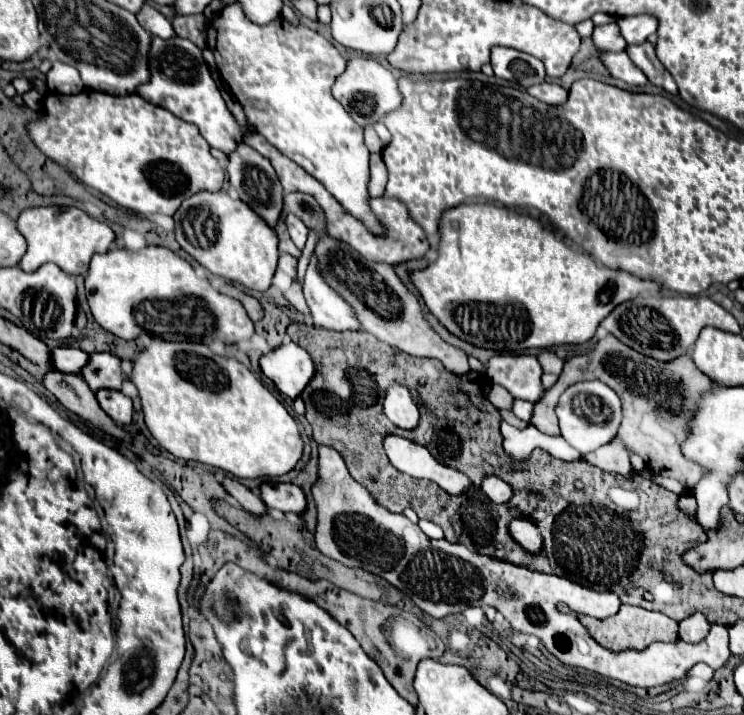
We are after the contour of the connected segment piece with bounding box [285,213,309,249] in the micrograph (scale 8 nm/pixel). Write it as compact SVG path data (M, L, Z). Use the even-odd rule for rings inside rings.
M287 215L287 229L289 229L289 235L291 235L291 239L293 239L293 243L297 245L297 249L303 249L305 247L305 241L307 241L307 235L309 235L309 229L305 227L305 223L299 219L299 217L295 217L295 215Z

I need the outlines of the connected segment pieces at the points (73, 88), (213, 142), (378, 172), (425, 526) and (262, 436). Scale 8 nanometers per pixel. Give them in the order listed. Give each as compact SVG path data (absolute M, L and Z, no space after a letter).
M55 61L51 71L47 73L49 91L63 95L77 94L84 89L79 72L72 65Z
M153 37L151 51L149 51L149 63L151 63L151 83L141 85L137 93L147 99L149 103L161 105L169 109L179 119L193 123L199 127L199 133L207 139L207 143L215 149L221 149L225 155L229 155L239 141L243 141L243 129L235 123L233 115L229 113L207 63L203 61L201 49L183 37L171 37L171 39L159 39Z
M371 153L369 158L369 195L381 197L387 183L387 169L380 153Z
M419 521L419 527L421 527L421 531L429 537L429 539L443 539L443 531L435 525L435 523L431 523L431 521Z
M153 339L151 345L145 347L133 361L131 381L139 391L149 433L175 457L201 461L233 473L235 477L249 479L283 475L301 459L303 443L297 435L299 429L295 431L295 419L287 413L279 399L269 393L243 363L215 355L207 345Z

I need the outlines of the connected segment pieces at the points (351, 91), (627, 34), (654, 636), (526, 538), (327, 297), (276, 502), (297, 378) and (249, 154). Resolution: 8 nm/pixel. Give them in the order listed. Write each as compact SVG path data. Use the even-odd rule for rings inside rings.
M355 57L347 63L345 73L333 85L333 97L347 109L347 113L361 125L377 123L383 115L397 109L403 101L399 93L399 85L391 69L381 65L375 57Z
M633 15L633 17L621 17L617 19L621 25L621 35L629 45L637 45L647 41L649 35L657 31L657 19L651 15Z
M559 603L559 611L575 615L581 621L581 625L591 633L591 637L599 645L603 645L605 649L611 649L613 653L621 653L623 649L643 651L643 649L647 649L647 645L651 645L655 641L663 641L663 643L677 641L677 623L671 617L667 617L663 613L655 613L655 611L641 611L641 607L635 607L635 605L621 605L617 615L607 617L603 621L595 619L595 617L589 617L589 615L575 613L567 605L563 605L563 603Z
M514 518L509 525L512 538L532 555L543 548L543 540L535 523L527 518Z
M311 259L309 263L303 283L303 295L311 311L311 323L315 327L333 331L361 331L359 323L355 321L353 309L319 275L315 259Z
M263 483L261 499L267 507L279 509L283 513L303 513L305 511L305 495L293 483Z
M295 343L281 345L269 355L263 355L261 369L277 389L291 399L297 399L303 393L315 371L309 353Z
M243 143L243 145L239 145L239 149L235 149L235 153L231 153L227 173L229 173L231 185L239 193L239 199L245 201L249 207L253 207L271 227L275 227L275 223L281 215L281 209L283 209L283 187L277 179L273 165L267 159L263 159L259 151L251 149L247 143Z

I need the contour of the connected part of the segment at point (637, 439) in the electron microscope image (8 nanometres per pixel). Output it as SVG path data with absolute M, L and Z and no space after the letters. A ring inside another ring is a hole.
M607 335L607 337L603 337L603 339L601 339L601 341L597 343L597 347L595 347L593 351L589 351L589 353L583 353L583 355L575 355L575 357L571 357L571 359L567 359L567 361L565 361L565 367L563 367L563 373L559 375L559 379L557 379L557 383L555 383L555 385L553 385L551 389L547 389L547 391L545 391L545 395L543 395L543 401L539 401L539 405L535 405L535 407L533 407L533 415L531 415L531 425L529 425L527 429L523 429L523 431L519 431L519 433L503 433L503 439L505 439L505 441L503 441L503 447L505 447L505 451L507 451L507 453L509 453L511 457L515 457L515 459L519 459L519 461L521 461L521 459L525 459L525 457L529 457L529 453L531 453L533 449L537 449L537 447L539 447L539 439L543 439L543 447L541 447L541 449L545 449L545 451L549 451L549 453L551 453L553 457L559 457L559 459L563 459L563 461L577 461L577 459L581 457L583 461L589 461L589 465L595 465L595 467L599 467L599 469L603 469L603 471L611 471L611 473L619 473L619 475L629 475L629 473L631 473L631 461L629 461L629 459L631 459L631 453L637 453L637 455L641 455L641 457L645 459L645 465L647 465L647 467L649 467L649 469L651 469L653 473L663 473L663 471L669 471L669 477L675 477L675 479L677 479L677 481L679 481L679 483L681 483L681 485L683 485L685 489L693 489L693 487L697 485L697 481L699 481L699 477L703 477L703 469L699 469L699 465L695 465L695 461L687 461L687 459L683 457L683 453L681 453L681 441L679 441L679 439L685 439L685 435L687 435L687 421L691 421L691 413L695 413L695 405L699 403L699 397L701 397L701 395L703 395L703 393L705 393L707 389L715 389L715 387L721 387L721 385L719 385L719 383L713 383L713 381L711 381L711 379L709 379L707 375L703 375L703 373L699 373L699 369L695 369L695 365L693 365L693 361L691 361L691 357L689 357L689 355L683 355L683 357L677 357L675 361L665 361L665 363L663 363L663 361L655 361L653 357L643 357L643 355L641 355L641 353L637 353L635 349L631 349L631 347L627 347L627 345L623 345L623 343L621 343L621 341L619 341L619 339L615 337L615 335ZM585 379L599 379L599 381L603 381L605 385L609 385L611 389L615 389L615 393L619 393L619 399L621 399L621 403L623 403L623 423L621 423L621 433L617 435L617 439L615 439L613 443L609 443L609 445L605 445L605 447L601 447L601 449L597 449L597 451L593 451L593 453L587 453L587 455L583 455L583 457L581 457L581 455L579 455L579 451L577 451L577 449L573 449L573 447L571 447L571 445L569 445L569 443L567 443L567 441L565 441L565 439L561 437L561 435L555 435L555 437L551 437L551 433L559 433L559 427L557 427L557 417L555 417L555 413L553 413L553 399L559 399L559 395L561 395L561 393L563 393L563 391L565 391L565 389L567 389L569 385L573 385L573 383L577 383L577 381L585 381Z

